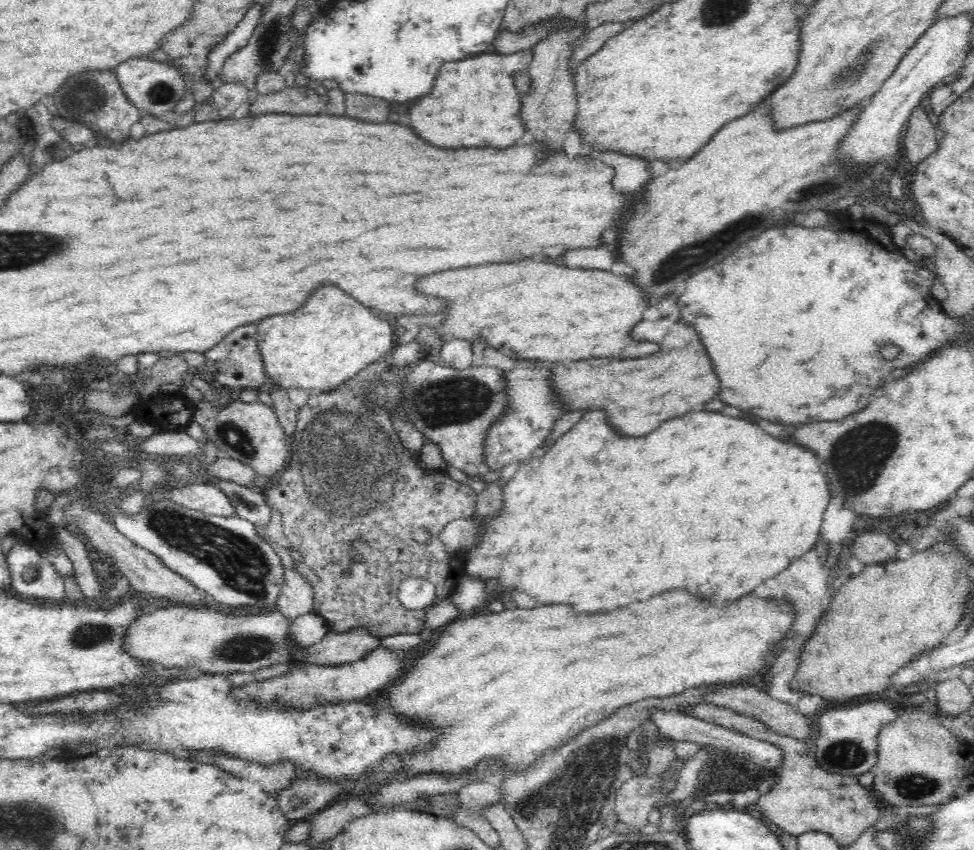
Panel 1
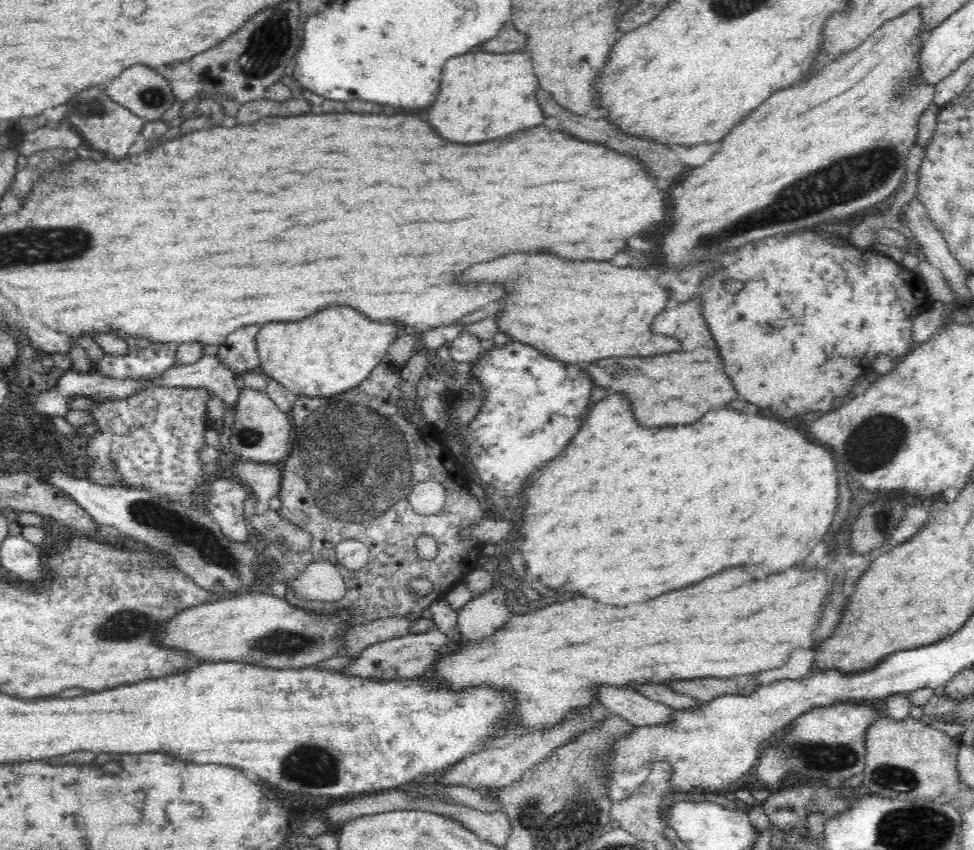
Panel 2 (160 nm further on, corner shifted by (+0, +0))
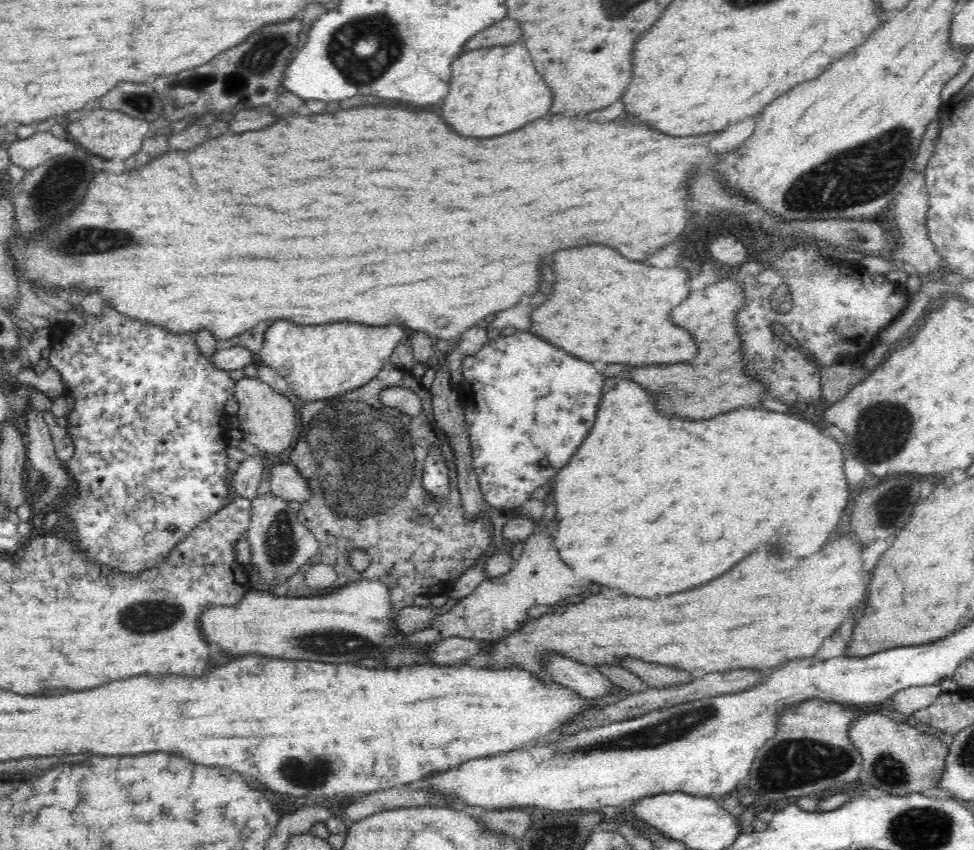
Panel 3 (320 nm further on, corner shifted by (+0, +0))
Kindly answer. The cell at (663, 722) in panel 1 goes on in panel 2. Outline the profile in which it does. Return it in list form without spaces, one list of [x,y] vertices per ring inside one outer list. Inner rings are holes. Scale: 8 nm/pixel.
[[[598,686],[598,703],[636,727],[670,724],[674,718],[671,707],[644,697],[633,688]]]

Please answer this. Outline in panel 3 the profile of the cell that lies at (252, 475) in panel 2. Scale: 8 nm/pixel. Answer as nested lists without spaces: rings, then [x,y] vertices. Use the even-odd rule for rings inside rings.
[[[279,464],[270,470],[268,476],[270,483],[270,493],[280,497],[285,501],[296,500],[296,502],[306,502],[312,498],[308,481],[298,473],[298,469],[293,464]]]

